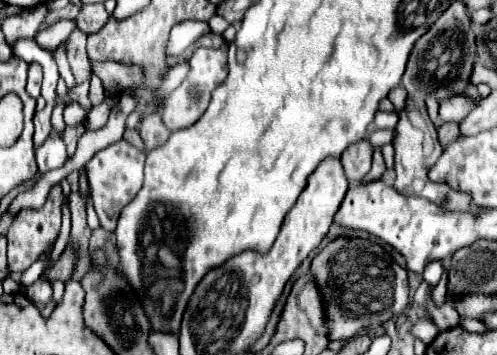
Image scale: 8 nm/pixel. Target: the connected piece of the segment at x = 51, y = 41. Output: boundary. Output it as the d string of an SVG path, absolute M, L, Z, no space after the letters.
M62 19L56 25L52 25L52 27L44 29L44 31L38 31L34 41L44 49L54 51L74 29L76 29L76 19Z

